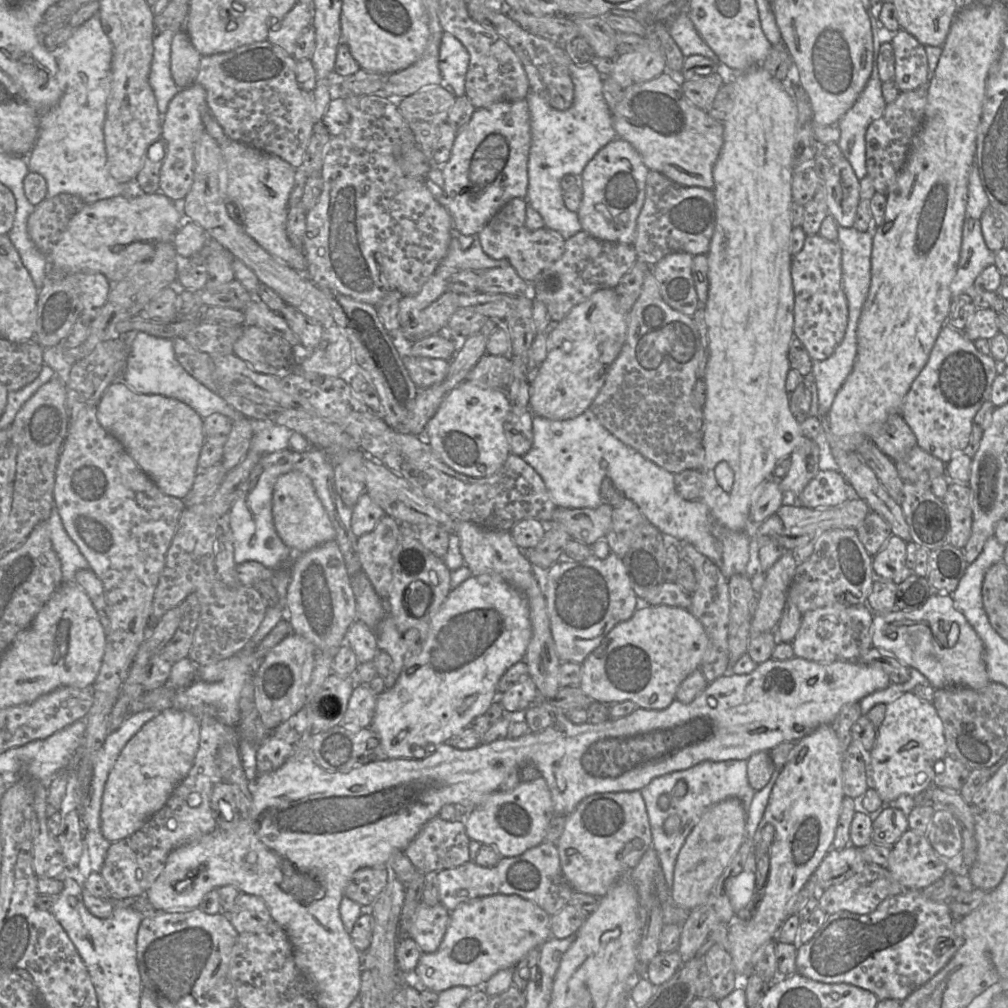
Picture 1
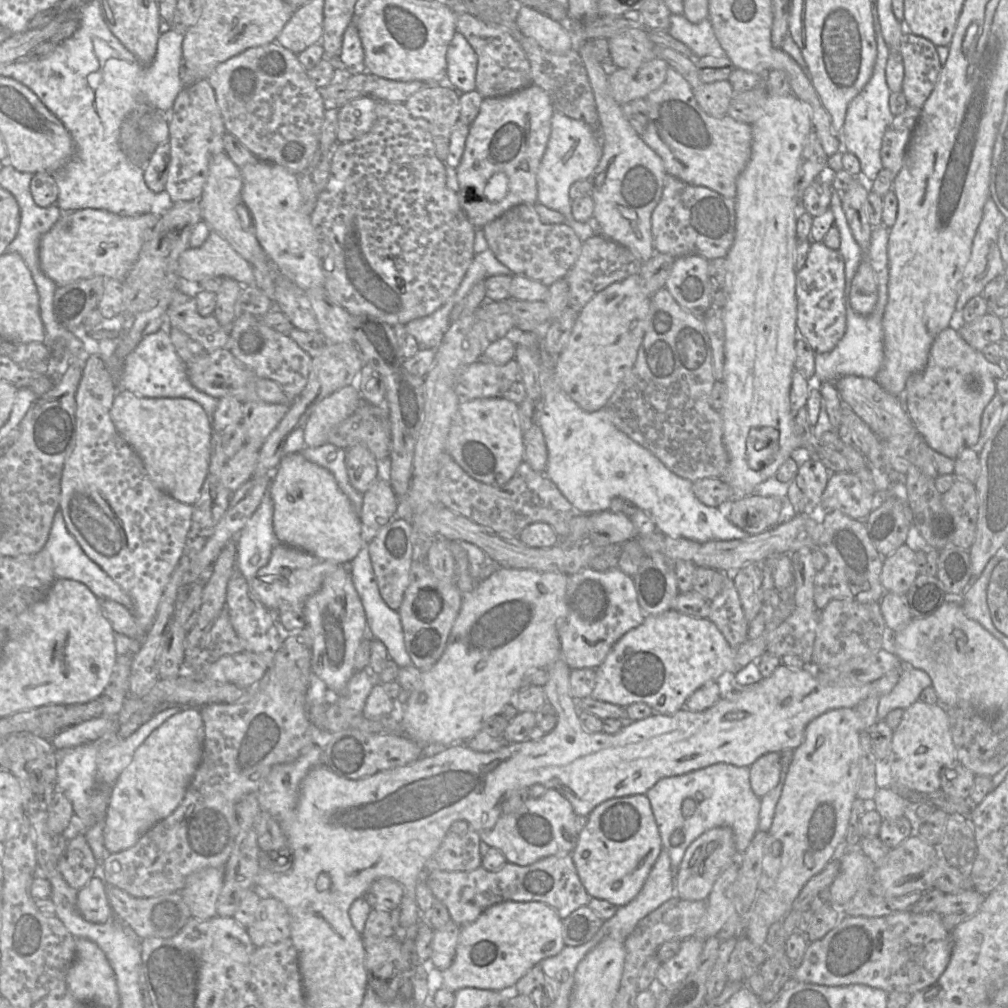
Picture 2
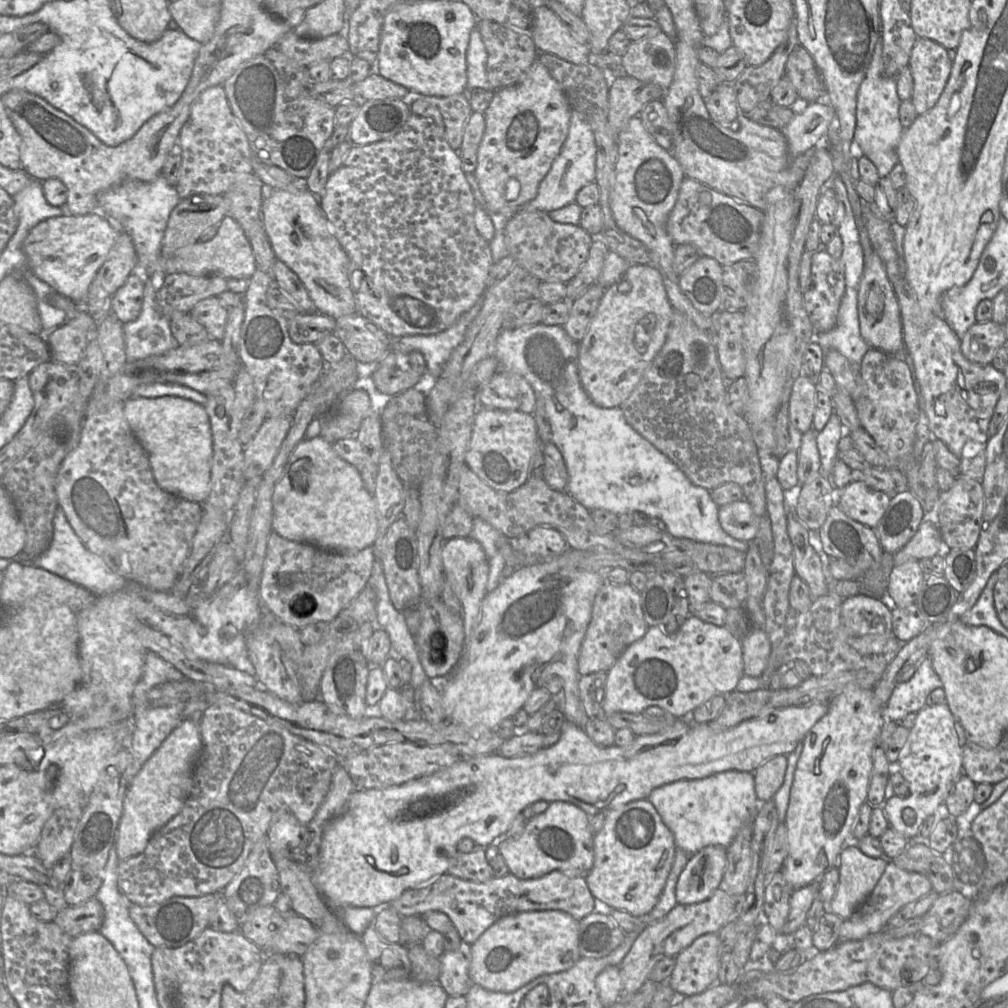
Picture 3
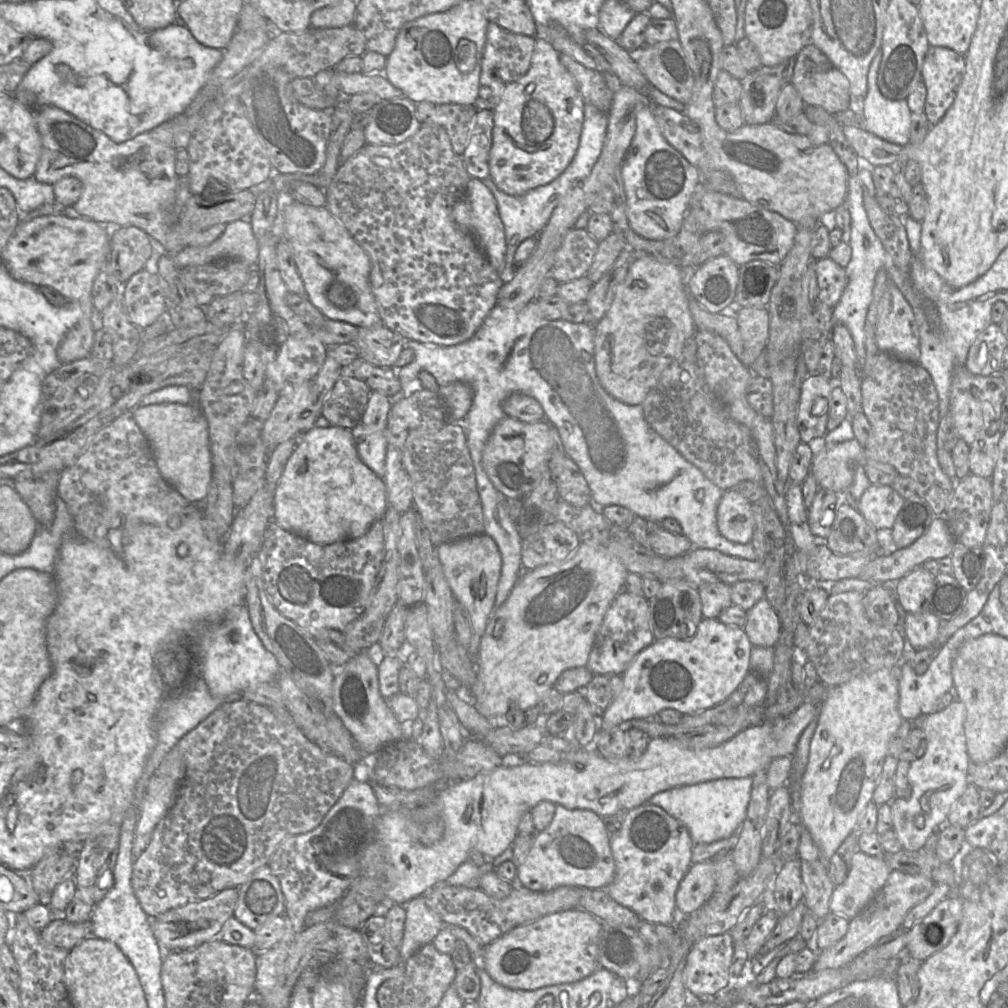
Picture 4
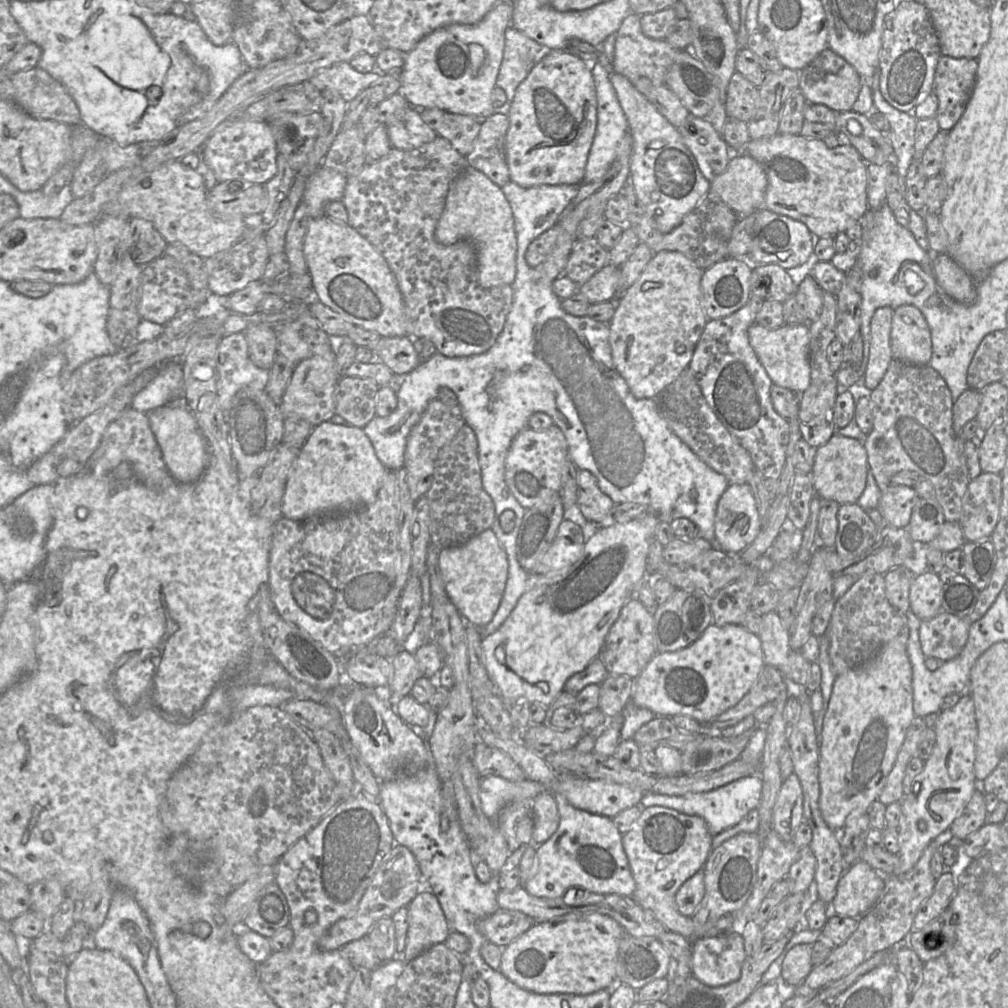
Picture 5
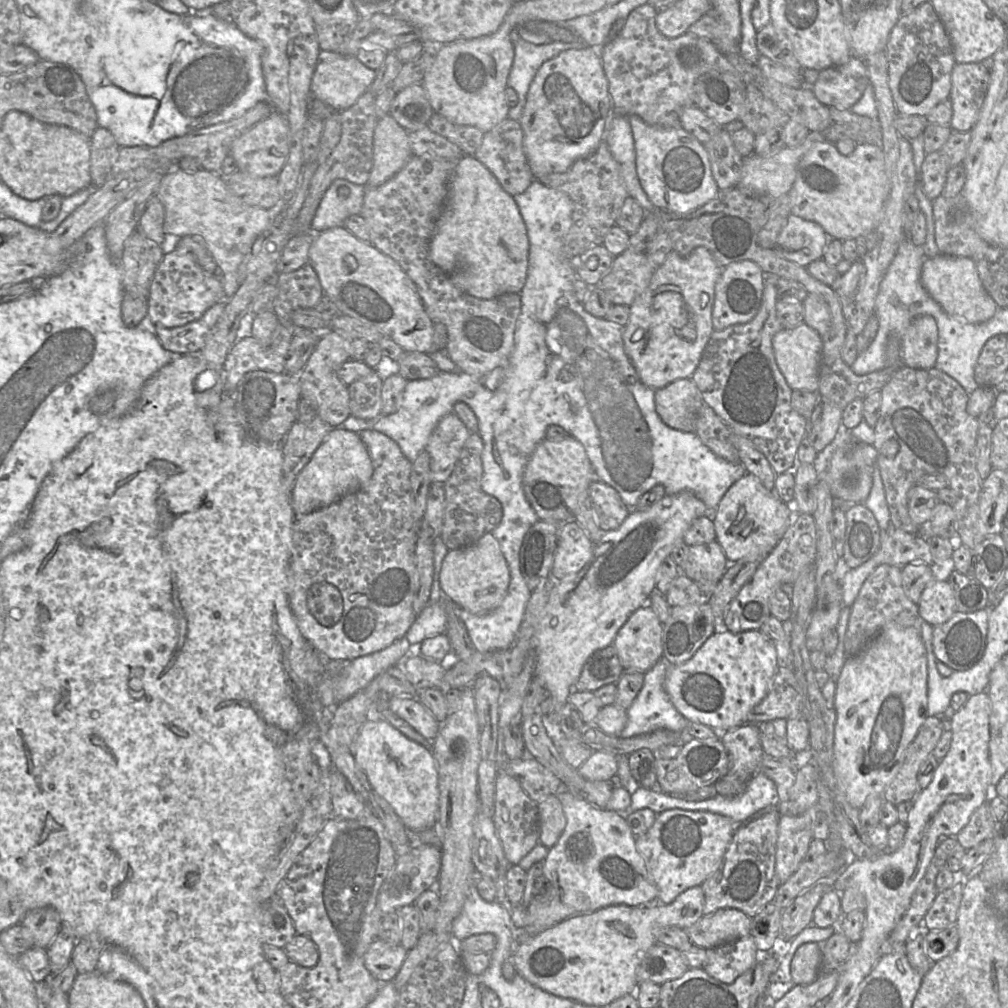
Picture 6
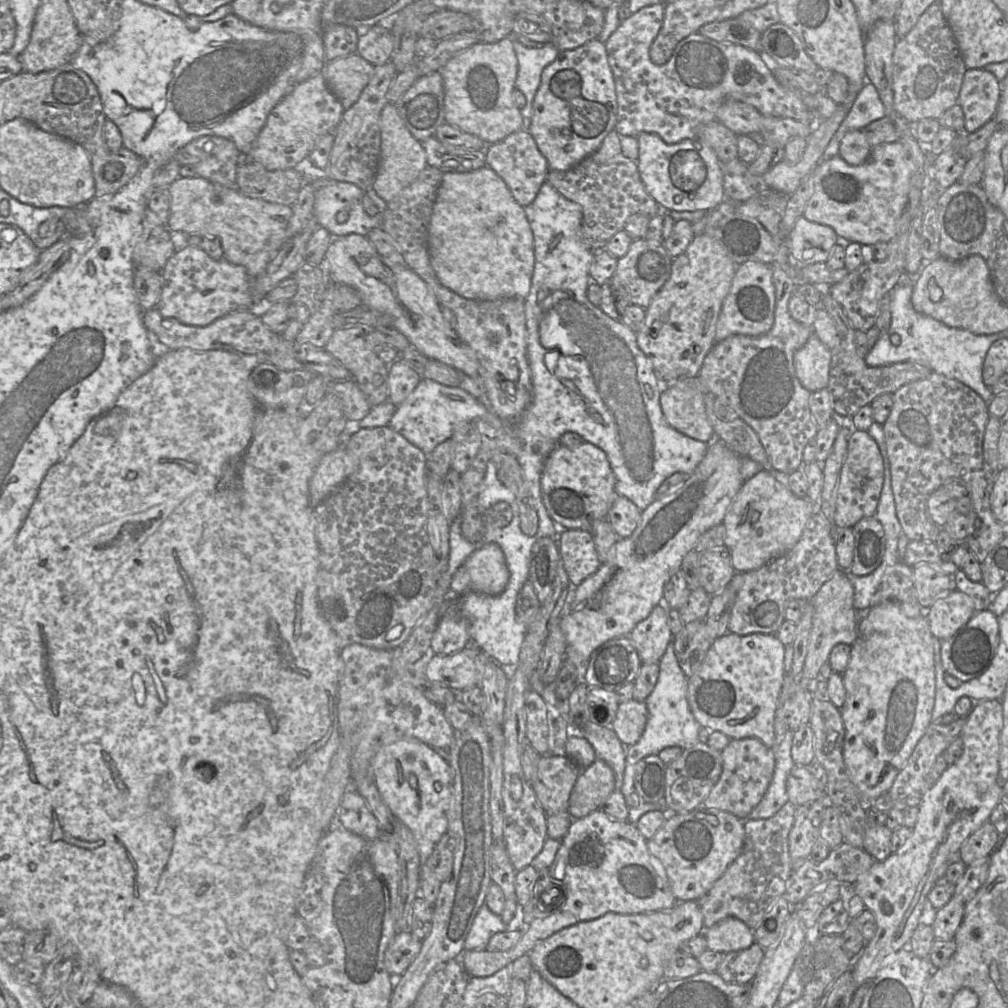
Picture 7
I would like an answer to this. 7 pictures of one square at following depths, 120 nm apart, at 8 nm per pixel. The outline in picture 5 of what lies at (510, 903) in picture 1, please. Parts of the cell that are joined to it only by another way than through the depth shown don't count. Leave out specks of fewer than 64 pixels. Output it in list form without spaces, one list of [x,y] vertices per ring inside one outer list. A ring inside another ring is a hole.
[[[599,912],[568,913],[535,923],[516,940],[502,947],[500,972],[518,986],[540,994],[586,995],[600,989],[612,989],[619,981],[616,973],[618,947],[625,933],[616,920]]]

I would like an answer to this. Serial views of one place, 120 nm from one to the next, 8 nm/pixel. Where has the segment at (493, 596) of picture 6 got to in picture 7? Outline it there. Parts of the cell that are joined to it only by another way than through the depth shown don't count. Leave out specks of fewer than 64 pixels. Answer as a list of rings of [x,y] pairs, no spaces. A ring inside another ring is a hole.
[[[485,543],[476,549],[453,574],[450,594],[467,592],[487,595],[501,594],[509,581],[504,553],[496,543]]]

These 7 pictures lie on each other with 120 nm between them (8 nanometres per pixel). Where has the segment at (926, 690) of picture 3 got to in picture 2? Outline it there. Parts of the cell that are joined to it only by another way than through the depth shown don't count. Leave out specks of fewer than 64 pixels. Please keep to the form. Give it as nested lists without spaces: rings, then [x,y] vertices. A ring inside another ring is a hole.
[[[907,663],[900,664],[900,680],[886,695],[879,697],[878,720],[884,720],[893,709],[906,709],[919,700],[923,689],[932,686],[930,676]]]

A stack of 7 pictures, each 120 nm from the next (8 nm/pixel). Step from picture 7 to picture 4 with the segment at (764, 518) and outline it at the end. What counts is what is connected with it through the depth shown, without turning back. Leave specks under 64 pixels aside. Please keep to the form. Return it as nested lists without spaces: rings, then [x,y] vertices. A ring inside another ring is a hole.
[[[735,489],[726,490],[717,508],[717,527],[720,534],[731,542],[747,544],[754,532],[751,502]]]

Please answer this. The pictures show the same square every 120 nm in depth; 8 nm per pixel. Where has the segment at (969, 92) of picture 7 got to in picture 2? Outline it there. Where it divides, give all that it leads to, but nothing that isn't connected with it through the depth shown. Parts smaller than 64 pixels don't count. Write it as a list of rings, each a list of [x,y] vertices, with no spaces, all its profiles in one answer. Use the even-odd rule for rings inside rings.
[[[906,32],[901,37],[899,53],[904,67],[902,92],[908,106],[921,109],[942,68],[936,46],[924,37]]]

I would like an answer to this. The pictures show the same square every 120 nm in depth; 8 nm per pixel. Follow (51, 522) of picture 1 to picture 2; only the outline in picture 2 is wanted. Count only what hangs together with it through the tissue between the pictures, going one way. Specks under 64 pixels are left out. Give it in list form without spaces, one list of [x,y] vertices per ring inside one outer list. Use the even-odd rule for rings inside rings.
[[[60,509],[54,514],[50,533],[44,548],[51,556],[56,578],[79,581],[86,585],[100,600],[110,599],[125,606],[130,611],[133,609],[131,597],[99,565],[85,554],[76,539],[69,533]]]

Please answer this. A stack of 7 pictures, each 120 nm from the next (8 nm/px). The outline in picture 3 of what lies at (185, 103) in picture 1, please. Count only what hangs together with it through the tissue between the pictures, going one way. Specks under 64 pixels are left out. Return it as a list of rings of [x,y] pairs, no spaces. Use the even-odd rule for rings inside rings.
[[[223,86],[207,88],[193,102],[178,143],[182,148],[182,161],[175,188],[181,199],[193,194],[224,194],[236,182],[237,175],[253,173],[248,139],[230,109]]]

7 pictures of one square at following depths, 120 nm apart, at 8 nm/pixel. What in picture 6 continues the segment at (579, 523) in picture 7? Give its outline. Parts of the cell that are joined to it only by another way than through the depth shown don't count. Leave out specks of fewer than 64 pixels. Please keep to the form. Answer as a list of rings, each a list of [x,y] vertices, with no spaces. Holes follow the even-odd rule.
[[[569,437],[561,441],[551,441],[545,438],[540,442],[525,467],[522,481],[526,498],[539,519],[560,526],[576,520],[577,506],[588,497],[589,486],[594,480],[597,480],[595,472],[584,446],[574,437]]]

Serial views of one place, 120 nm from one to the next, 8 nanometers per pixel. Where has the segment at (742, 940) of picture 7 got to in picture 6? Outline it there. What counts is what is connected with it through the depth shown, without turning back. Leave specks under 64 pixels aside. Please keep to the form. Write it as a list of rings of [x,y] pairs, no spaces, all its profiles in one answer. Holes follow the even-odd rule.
[[[720,909],[683,930],[694,945],[709,949],[749,936],[750,920],[739,910]]]

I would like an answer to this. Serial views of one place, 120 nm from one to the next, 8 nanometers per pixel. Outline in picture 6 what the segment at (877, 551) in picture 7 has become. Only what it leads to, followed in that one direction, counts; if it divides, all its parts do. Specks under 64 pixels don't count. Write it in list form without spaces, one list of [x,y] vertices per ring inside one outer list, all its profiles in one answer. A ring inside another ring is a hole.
[[[863,503],[848,505],[845,517],[846,532],[841,564],[845,569],[854,569],[877,553],[881,544],[881,530]]]

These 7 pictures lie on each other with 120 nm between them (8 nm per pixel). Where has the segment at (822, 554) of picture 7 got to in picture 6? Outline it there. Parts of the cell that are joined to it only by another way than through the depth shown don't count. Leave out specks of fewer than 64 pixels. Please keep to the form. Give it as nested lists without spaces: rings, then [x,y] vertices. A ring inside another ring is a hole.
[[[796,514],[775,548],[731,601],[724,617],[724,626],[727,631],[739,633],[759,630],[771,617],[769,599],[772,593],[785,584],[793,584],[806,567],[815,564],[816,554],[817,536],[814,517],[811,514]]]

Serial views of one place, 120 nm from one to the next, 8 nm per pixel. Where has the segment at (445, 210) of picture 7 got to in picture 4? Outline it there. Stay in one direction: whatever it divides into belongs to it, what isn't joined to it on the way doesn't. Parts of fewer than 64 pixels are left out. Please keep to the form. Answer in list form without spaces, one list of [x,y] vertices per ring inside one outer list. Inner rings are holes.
[[[470,177],[463,196],[453,207],[452,217],[458,225],[473,233],[490,264],[500,275],[507,277],[504,226],[499,216],[497,202],[482,180]]]

